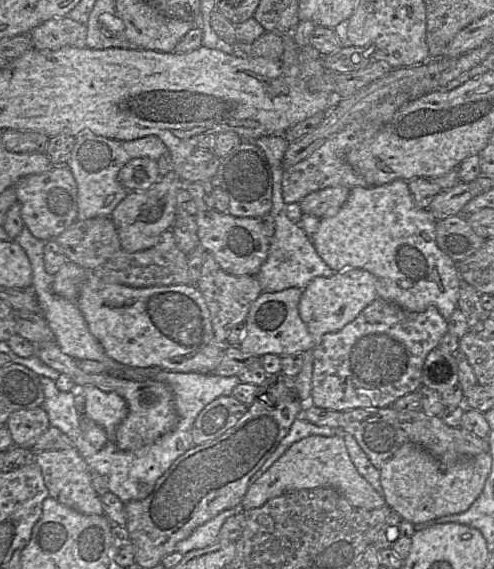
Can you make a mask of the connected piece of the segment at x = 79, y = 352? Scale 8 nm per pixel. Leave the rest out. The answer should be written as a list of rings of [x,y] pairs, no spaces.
[[[25,225],[16,238],[16,241],[25,250],[30,260],[33,270],[31,289],[37,297],[40,313],[53,331],[55,341],[61,350],[76,360],[94,360],[101,362],[108,367],[110,374],[122,374],[125,367],[106,354],[101,343],[90,332],[88,324],[77,304],[57,295],[53,291],[52,284],[54,276],[46,272],[44,264],[44,247],[46,242],[35,238]]]

